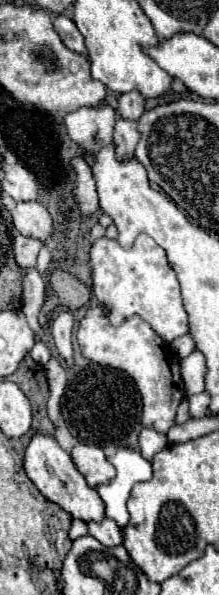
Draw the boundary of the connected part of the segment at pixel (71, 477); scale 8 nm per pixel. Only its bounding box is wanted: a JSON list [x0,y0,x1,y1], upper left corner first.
[24,432,104,522]

